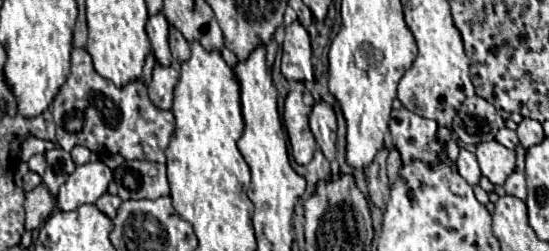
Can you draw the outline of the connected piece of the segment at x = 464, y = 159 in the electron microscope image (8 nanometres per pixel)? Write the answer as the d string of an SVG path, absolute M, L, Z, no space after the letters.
M461 149L459 159L457 159L457 169L459 169L459 175L461 175L469 185L477 185L477 183L479 183L481 169L479 169L477 157L475 157L471 151Z

